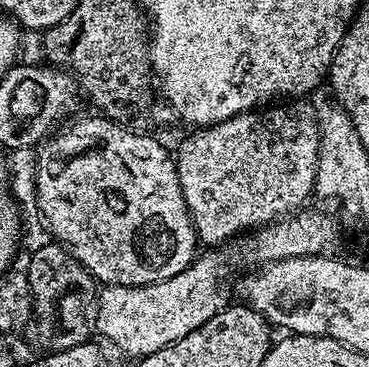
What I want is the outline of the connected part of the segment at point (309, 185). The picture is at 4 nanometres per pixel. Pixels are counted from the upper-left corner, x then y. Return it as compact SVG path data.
M296 100L288 104L292 106L272 104L239 114L230 120L215 122L212 126L197 129L193 133L196 135L186 139L180 151L175 151L178 184L181 185L197 239L205 247L223 247L227 238L239 239L259 230L261 226L283 219L299 211L303 207L300 205L308 197L313 197L320 159L320 124L317 111L313 107L311 110L304 102L307 101Z

